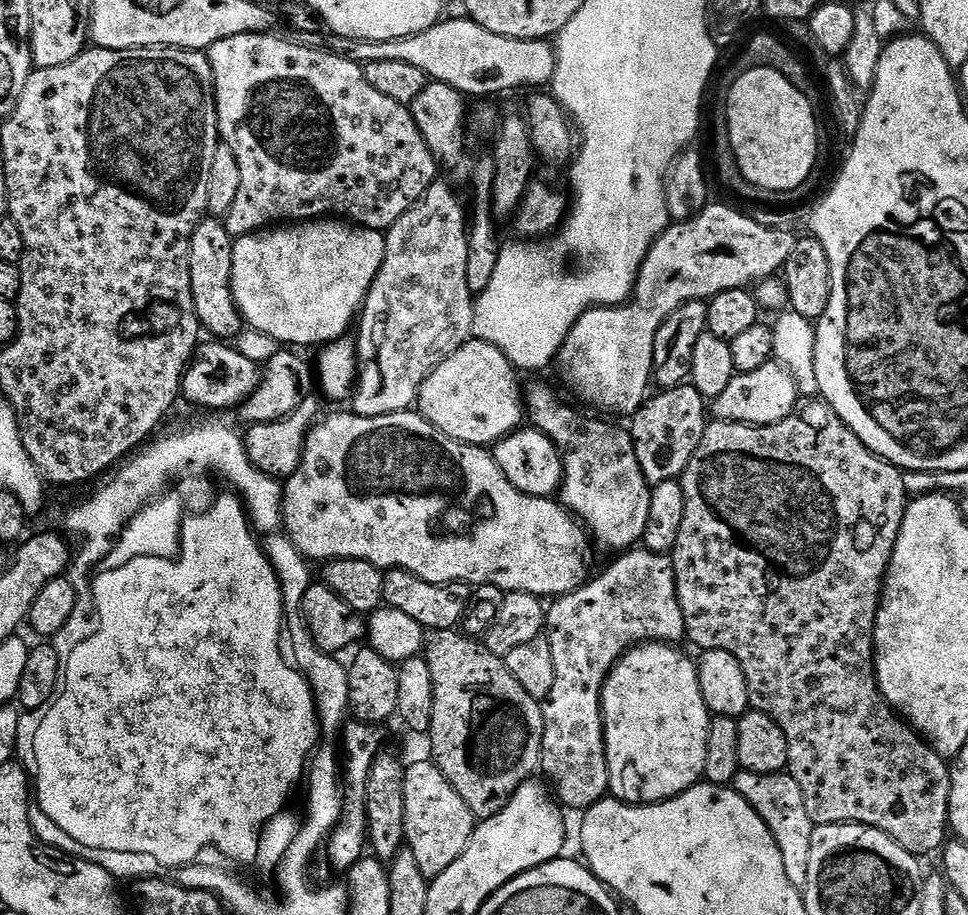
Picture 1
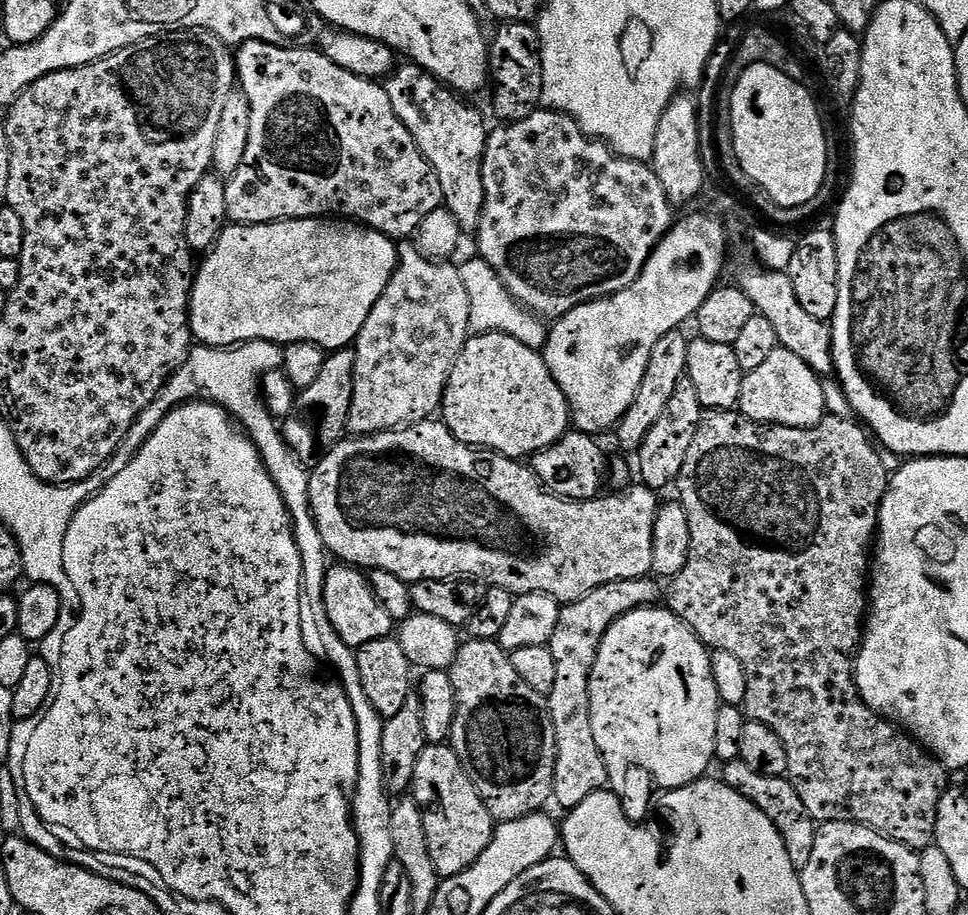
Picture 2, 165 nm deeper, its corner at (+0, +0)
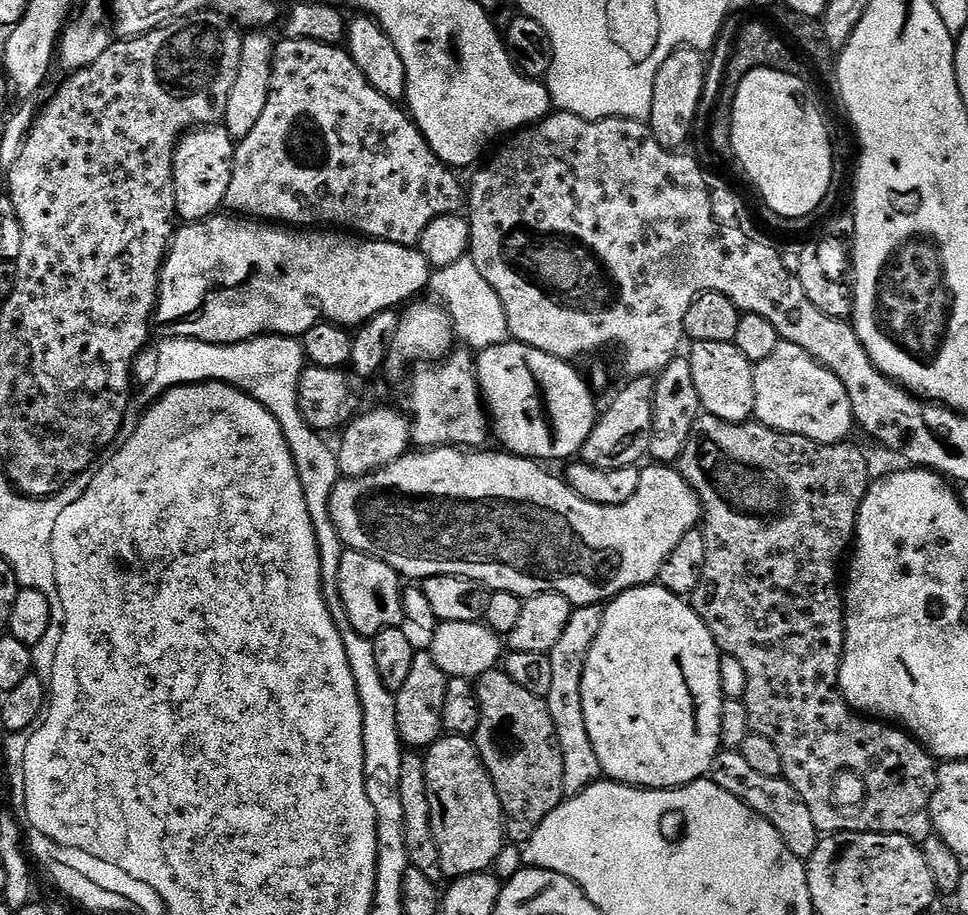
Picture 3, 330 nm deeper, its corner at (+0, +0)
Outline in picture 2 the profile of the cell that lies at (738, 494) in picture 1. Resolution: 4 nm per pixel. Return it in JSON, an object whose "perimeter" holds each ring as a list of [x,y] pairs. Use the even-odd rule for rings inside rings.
{"perimeter":[[[736,410],[726,412],[705,411],[704,417],[700,419],[698,434],[694,434],[694,443],[690,445],[690,451],[686,453],[686,462],[682,466],[682,474],[678,481],[678,489],[680,488],[678,499],[680,505],[686,510],[686,518],[690,522],[690,558],[686,562],[686,566],[682,566],[682,574],[671,577],[669,584],[672,585],[666,588],[666,600],[668,596],[666,607],[678,619],[686,622],[686,626],[690,626],[692,633],[704,643],[705,648],[734,654],[734,658],[738,658],[738,662],[742,662],[742,667],[746,669],[746,698],[742,705],[745,717],[748,720],[762,722],[762,726],[770,726],[770,730],[774,730],[774,734],[778,734],[778,738],[782,738],[782,746],[786,746],[786,758],[788,759],[787,779],[791,780],[794,790],[798,790],[798,798],[802,798],[802,802],[805,804],[806,810],[810,810],[813,820],[820,824],[829,824],[835,820],[848,820],[852,824],[861,824],[867,828],[873,828],[875,832],[881,832],[886,838],[904,844],[910,849],[923,850],[933,847],[936,838],[938,802],[946,791],[946,783],[944,784],[946,769],[935,756],[929,754],[917,741],[913,740],[907,731],[901,730],[893,721],[885,720],[877,712],[870,710],[870,706],[866,706],[866,702],[860,697],[860,692],[856,688],[856,657],[862,643],[862,633],[866,628],[866,589],[870,584],[870,549],[873,547],[874,537],[877,535],[880,526],[880,507],[884,501],[884,495],[888,493],[888,481],[890,479],[889,472],[882,466],[880,453],[881,449],[874,443],[873,437],[852,418],[844,419],[828,414],[825,415],[822,423],[815,424],[812,428],[791,428],[781,424],[760,424],[757,420],[751,420],[740,415],[739,411]]]}

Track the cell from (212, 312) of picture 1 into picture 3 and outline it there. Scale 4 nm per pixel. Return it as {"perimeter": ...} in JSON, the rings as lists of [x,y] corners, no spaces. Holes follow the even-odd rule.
{"perimeter":[[[201,126],[181,136],[174,154],[174,202],[176,215],[181,221],[208,220],[225,207],[236,146],[237,141],[223,126]]]}

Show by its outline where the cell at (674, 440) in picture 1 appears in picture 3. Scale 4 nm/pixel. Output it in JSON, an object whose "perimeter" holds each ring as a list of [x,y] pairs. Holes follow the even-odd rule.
{"perimeter":[[[677,355],[655,377],[656,389],[654,390],[654,418],[650,430],[650,446],[648,456],[655,463],[675,465],[680,455],[686,450],[686,442],[694,430],[694,422],[702,415],[698,389],[694,386],[694,374],[690,371],[690,362],[687,355]]]}

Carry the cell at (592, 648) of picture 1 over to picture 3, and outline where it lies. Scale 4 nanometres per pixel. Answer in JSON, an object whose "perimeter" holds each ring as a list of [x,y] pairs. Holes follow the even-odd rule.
{"perimeter":[[[601,605],[573,607],[570,622],[566,622],[566,630],[562,630],[562,638],[558,638],[557,644],[548,653],[552,677],[550,694],[546,699],[556,731],[556,744],[562,754],[562,786],[565,797],[582,794],[582,790],[597,783],[602,776],[598,754],[594,754],[594,742],[590,742],[590,734],[586,730],[586,714],[582,714],[582,674],[590,646],[594,646],[594,638],[598,638],[603,617],[604,608]]]}

